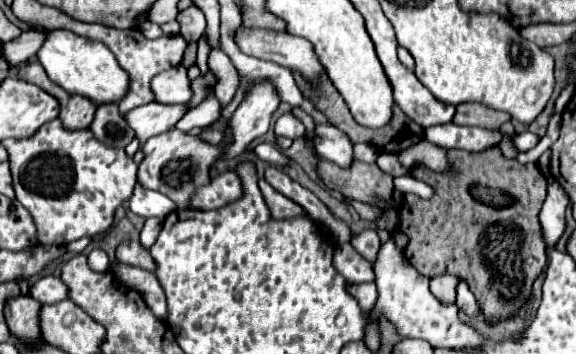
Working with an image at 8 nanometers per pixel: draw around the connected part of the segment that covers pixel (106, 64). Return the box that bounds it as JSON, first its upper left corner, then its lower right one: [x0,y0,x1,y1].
[38,29,126,103]

